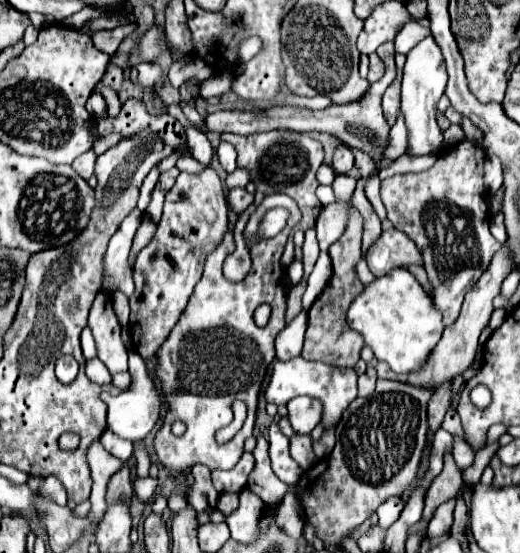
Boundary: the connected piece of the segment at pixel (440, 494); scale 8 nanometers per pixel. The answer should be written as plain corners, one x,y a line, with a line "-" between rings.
451,453
447,454
447,461
444,463
443,470
431,483
429,491
427,491
427,497
425,497
425,509
423,509
423,517
421,521
423,523
429,523
429,519
433,517
435,509
453,499
457,495
457,491
461,489
463,485
463,479
461,479
461,473
455,465
454,458

